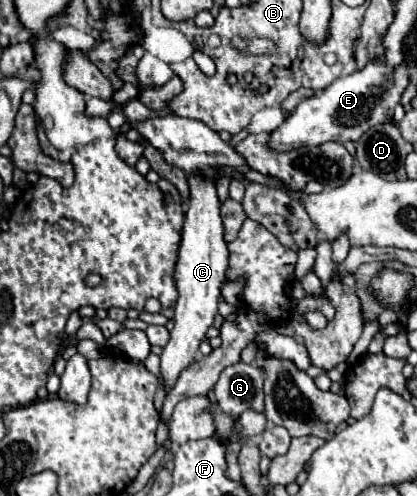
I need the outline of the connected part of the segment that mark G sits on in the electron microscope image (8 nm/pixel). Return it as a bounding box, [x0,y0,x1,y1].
[213,362,263,418]

